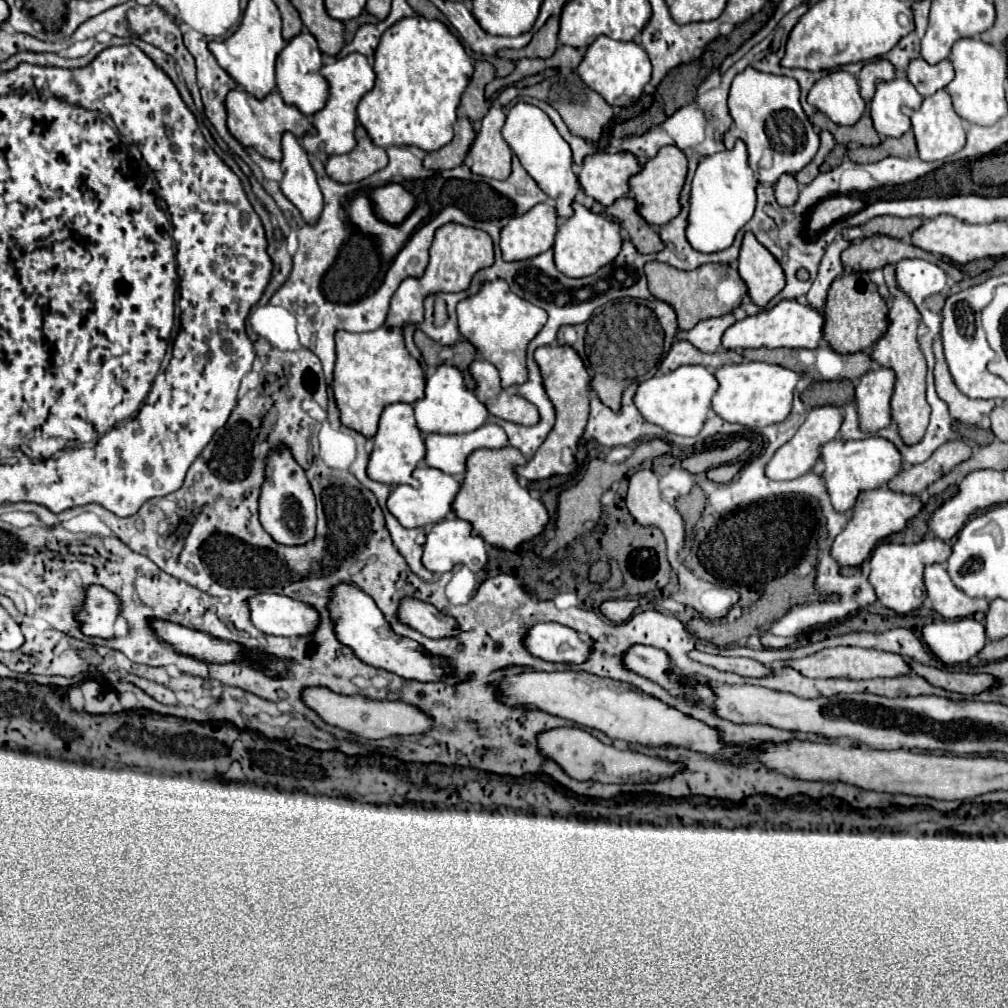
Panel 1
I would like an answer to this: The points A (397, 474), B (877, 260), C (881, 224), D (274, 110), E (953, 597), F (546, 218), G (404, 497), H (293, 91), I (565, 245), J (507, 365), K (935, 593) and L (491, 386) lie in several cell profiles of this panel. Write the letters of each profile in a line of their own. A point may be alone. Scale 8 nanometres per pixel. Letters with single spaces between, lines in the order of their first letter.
A
B
C
D
E K
F
G
H
I
J
L

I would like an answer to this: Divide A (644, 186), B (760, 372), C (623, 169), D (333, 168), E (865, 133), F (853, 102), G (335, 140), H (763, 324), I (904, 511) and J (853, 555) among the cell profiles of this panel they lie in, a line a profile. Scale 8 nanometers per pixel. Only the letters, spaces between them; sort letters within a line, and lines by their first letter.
A
B
C
D
E
F
G
H
I J

